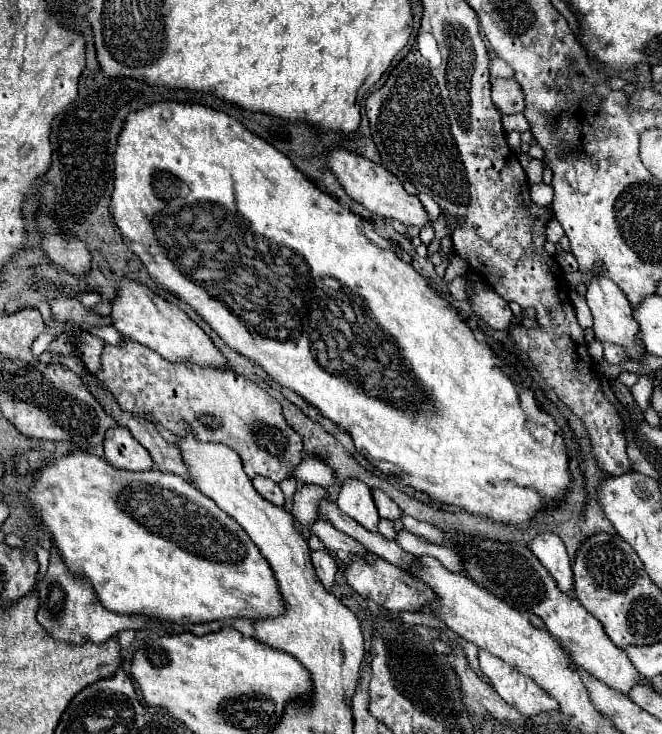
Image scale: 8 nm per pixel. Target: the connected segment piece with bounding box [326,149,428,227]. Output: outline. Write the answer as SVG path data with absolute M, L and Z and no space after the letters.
M346 149L328 151L326 163L328 163L330 171L336 175L338 183L344 187L346 195L350 195L356 203L360 203L362 207L366 207L374 215L380 215L386 219L398 219L404 225L416 225L416 227L428 225L428 215L426 215L422 203L418 201L418 197L408 195L404 191L402 183L392 173L388 173L382 165L378 165L362 155L354 155Z

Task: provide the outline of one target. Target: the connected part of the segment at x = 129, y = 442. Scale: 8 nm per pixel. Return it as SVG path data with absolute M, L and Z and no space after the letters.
M114 427L104 437L104 457L110 465L128 471L152 469L150 453L130 435L126 427Z

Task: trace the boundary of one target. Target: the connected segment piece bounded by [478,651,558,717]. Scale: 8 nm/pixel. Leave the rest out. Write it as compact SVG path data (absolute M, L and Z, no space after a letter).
M478 651L478 661L480 671L490 679L492 689L524 717L558 709L558 701L552 695L546 695L546 691L522 675L522 671L516 671L516 667L510 667L488 651Z

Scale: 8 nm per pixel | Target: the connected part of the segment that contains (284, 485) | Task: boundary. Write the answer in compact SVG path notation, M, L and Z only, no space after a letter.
M286 479L286 481L280 483L280 489L282 489L284 501L286 501L284 507L290 511L290 509L292 509L292 497L294 497L294 493L296 493L296 489L298 489L298 483L296 483L294 479Z

